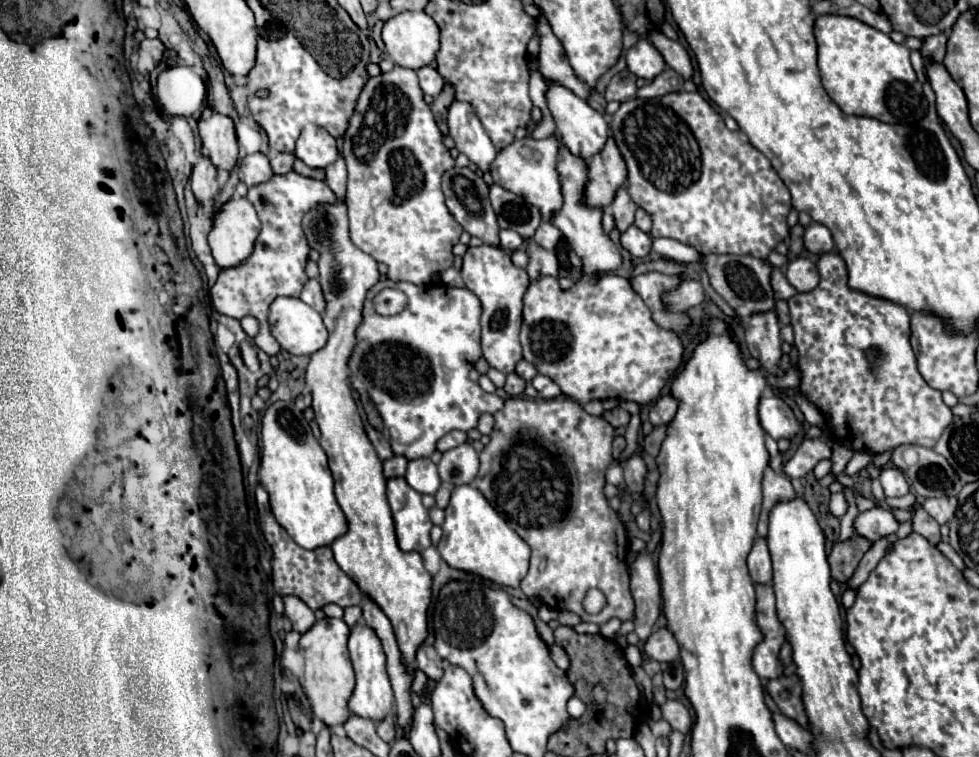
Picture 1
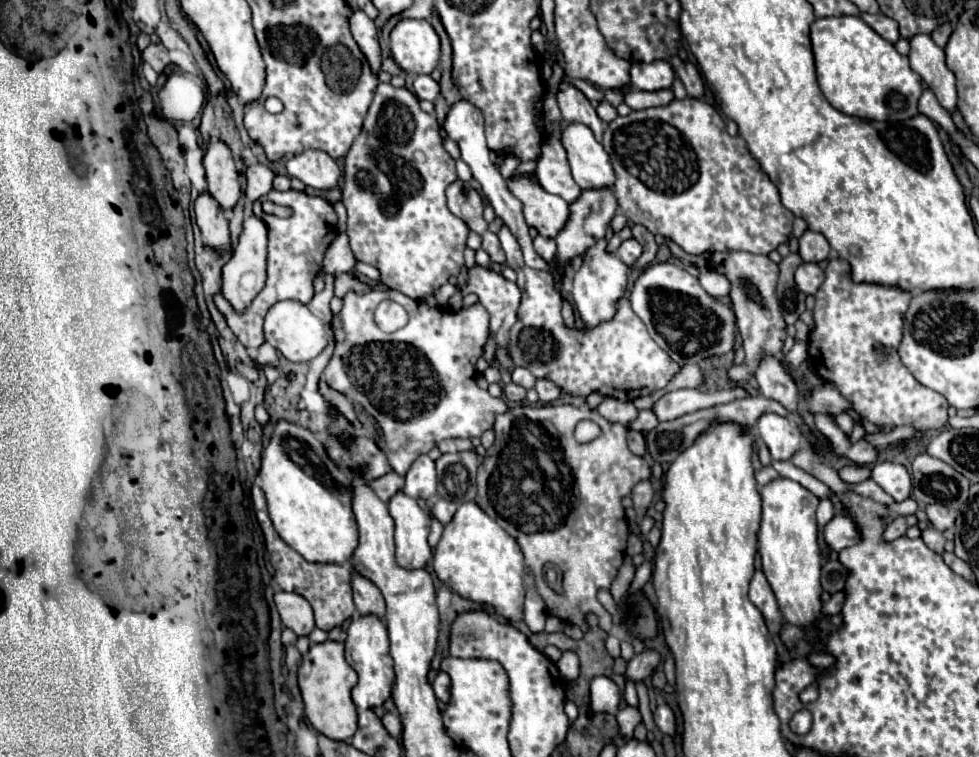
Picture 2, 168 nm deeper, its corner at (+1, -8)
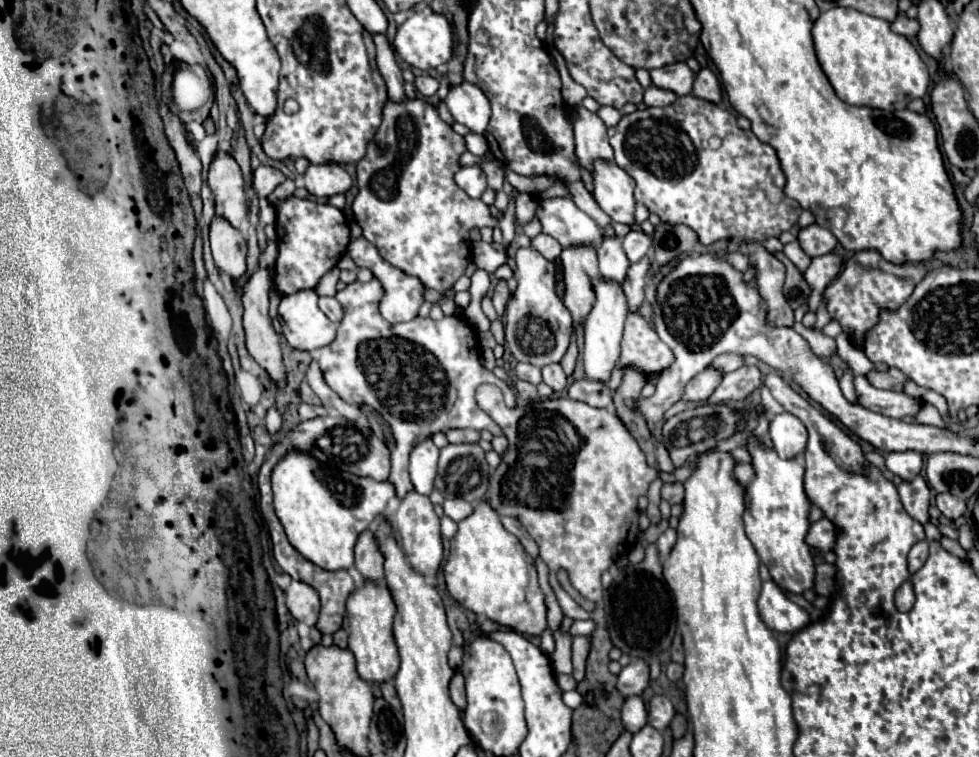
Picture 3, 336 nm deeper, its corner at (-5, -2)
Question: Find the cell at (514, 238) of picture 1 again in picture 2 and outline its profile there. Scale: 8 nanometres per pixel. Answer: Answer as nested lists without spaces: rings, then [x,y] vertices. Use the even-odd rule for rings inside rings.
[[[502,226],[498,238],[506,252],[508,266],[518,274],[516,284],[522,290],[518,322],[510,330],[510,354],[516,366],[528,368],[536,378],[552,380],[570,396],[586,398],[588,394],[598,392],[620,400],[648,396],[654,390],[664,388],[682,370],[682,366],[670,360],[670,356],[650,338],[626,296],[618,300],[614,320],[606,320],[606,324],[594,328],[568,328],[560,314],[562,296],[554,288],[550,272],[532,270],[524,264],[518,240],[514,240],[506,226]]]

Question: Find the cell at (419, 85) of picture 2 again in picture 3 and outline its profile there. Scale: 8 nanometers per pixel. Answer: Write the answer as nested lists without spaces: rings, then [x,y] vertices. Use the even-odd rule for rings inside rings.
[[[416,76],[414,86],[422,96],[432,96],[438,90],[438,80],[432,76]]]

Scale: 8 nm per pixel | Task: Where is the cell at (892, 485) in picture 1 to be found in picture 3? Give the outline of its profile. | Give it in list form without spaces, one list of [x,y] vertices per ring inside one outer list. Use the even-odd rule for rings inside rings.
[[[888,452],[886,468],[892,474],[898,474],[902,480],[912,480],[922,468],[922,454],[920,452]]]

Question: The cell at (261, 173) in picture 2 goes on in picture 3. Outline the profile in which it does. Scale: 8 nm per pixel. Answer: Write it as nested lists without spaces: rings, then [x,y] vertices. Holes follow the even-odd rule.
[[[260,166],[254,170],[252,186],[258,196],[268,196],[284,180],[286,180],[286,176],[280,170],[276,170],[272,166]]]

